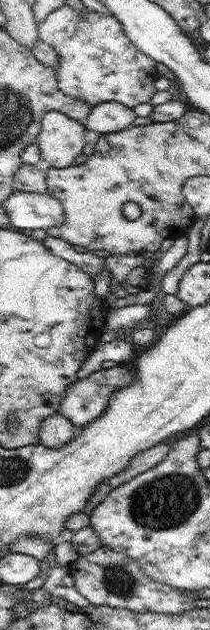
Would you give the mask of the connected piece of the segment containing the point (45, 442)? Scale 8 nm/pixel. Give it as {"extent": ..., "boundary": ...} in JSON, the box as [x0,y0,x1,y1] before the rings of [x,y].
{"extent":[39,413,81,449],"boundary":[[[60,413],[53,414],[43,420],[39,430],[40,444],[49,449],[67,446],[71,440],[81,435],[81,430],[76,429],[67,417]]]}

